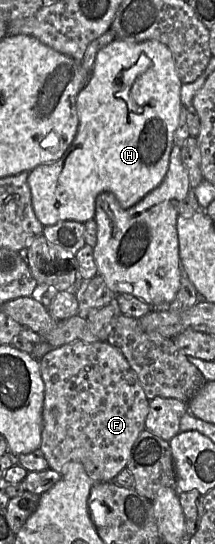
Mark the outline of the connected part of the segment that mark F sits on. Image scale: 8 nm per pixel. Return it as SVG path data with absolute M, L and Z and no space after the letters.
M101 340L94 343L75 341L59 347L55 347L39 360L39 364L41 376L45 384L45 397L42 412L42 439L39 449L43 452L49 464L49 468L61 473L64 465L71 461L76 461L83 464L86 472L96 482L114 482L116 476L127 467L131 455L131 449L136 439L138 438L140 433L144 429L146 429L145 420L149 413L150 400L147 398L137 374L132 369L127 359L120 350L109 344L107 341Z

